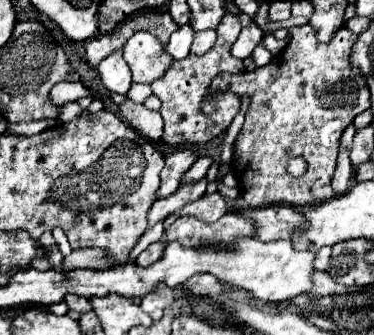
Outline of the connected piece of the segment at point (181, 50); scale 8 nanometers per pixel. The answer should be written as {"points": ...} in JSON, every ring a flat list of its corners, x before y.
{"points":[[190,25,178,27,178,31,170,37,170,43,166,45,166,51,174,57,174,59,182,59,190,53,190,45,192,45,192,35,194,29]]}

